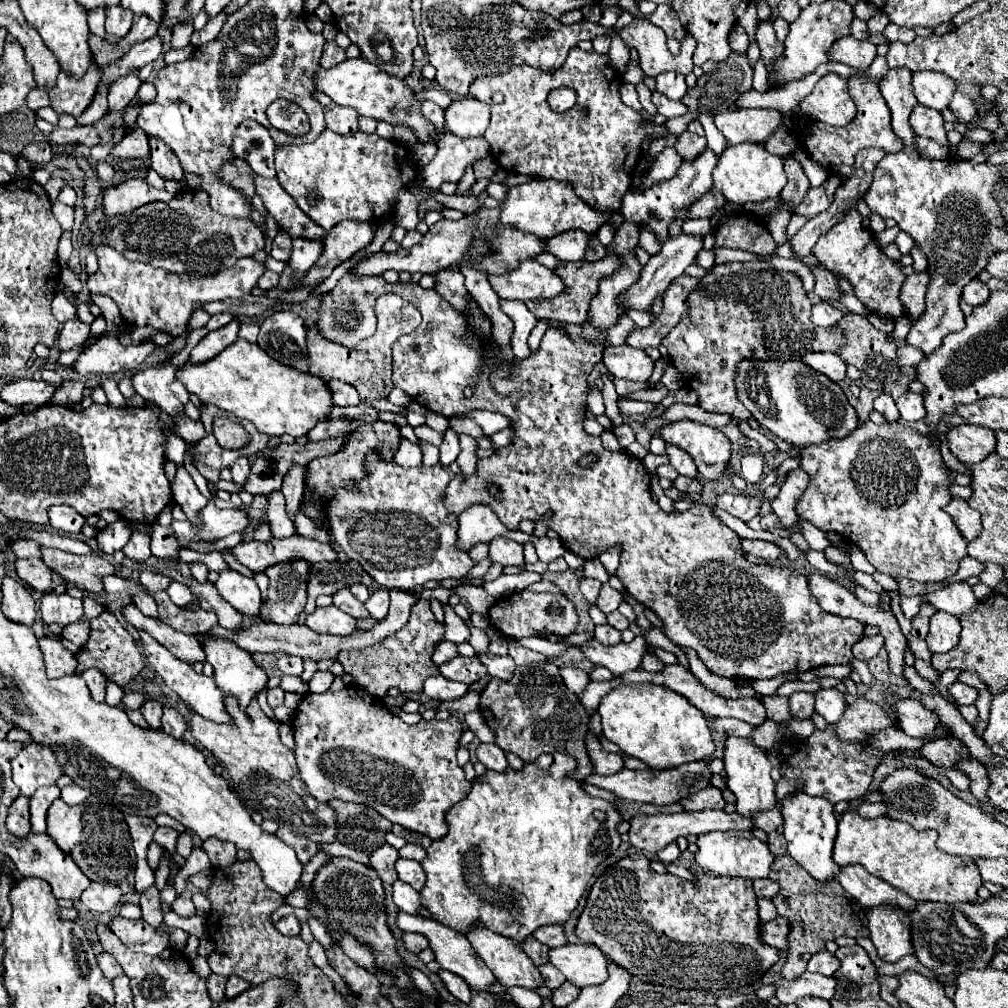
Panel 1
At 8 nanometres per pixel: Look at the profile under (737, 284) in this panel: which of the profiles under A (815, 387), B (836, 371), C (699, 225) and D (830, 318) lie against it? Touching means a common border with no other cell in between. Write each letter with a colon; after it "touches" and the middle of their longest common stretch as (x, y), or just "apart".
A: touches (755, 359)
B: touches (819, 351)
C: apart
D: touches (819, 325)

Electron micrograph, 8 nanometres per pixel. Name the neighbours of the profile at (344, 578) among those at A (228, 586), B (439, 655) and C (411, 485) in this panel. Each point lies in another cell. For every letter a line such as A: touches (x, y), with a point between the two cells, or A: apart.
A: apart
B: apart
C: touches (363, 568)

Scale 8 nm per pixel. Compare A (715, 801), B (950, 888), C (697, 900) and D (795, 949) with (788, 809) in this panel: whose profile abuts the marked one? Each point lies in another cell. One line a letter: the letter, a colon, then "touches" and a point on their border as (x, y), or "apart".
A: apart
B: touches (833, 844)
C: apart
D: touches (810, 874)

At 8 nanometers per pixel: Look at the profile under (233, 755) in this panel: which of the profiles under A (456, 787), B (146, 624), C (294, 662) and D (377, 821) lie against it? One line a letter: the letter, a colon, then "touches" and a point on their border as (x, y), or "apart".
A: touches (304, 781)
B: apart
C: apart
D: touches (335, 819)

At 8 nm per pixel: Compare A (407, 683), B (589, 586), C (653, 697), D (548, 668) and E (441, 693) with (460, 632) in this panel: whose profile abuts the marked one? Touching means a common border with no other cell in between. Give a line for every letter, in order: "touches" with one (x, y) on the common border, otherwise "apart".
A: touches (443, 630)
B: apart
C: apart
D: apart
E: apart

